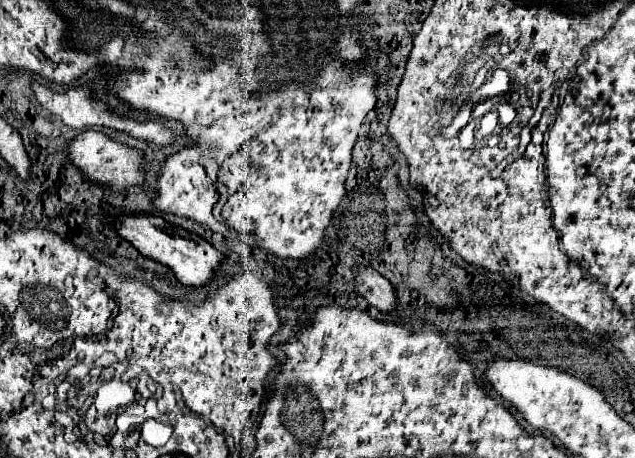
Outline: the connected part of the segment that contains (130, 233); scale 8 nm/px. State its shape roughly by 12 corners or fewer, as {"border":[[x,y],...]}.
{"border":[[161,217],[117,219],[145,257],[187,287],[209,285],[225,253]]}

